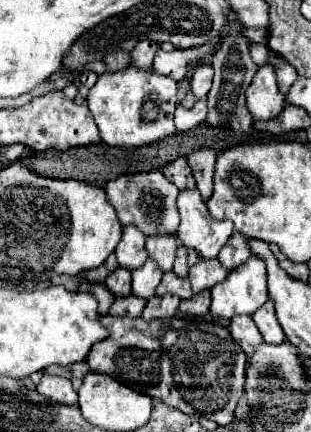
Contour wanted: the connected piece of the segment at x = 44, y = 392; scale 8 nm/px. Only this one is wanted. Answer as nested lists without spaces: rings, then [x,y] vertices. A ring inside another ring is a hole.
[[[45,374],[43,380],[37,384],[37,392],[45,398],[51,398],[63,404],[77,404],[77,392],[73,390],[69,378]]]

